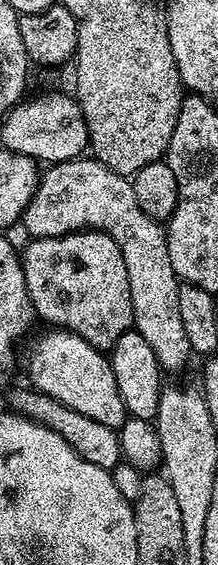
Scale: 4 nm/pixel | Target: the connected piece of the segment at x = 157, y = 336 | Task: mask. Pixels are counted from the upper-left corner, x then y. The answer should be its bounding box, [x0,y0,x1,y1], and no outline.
[21,158,193,374]

